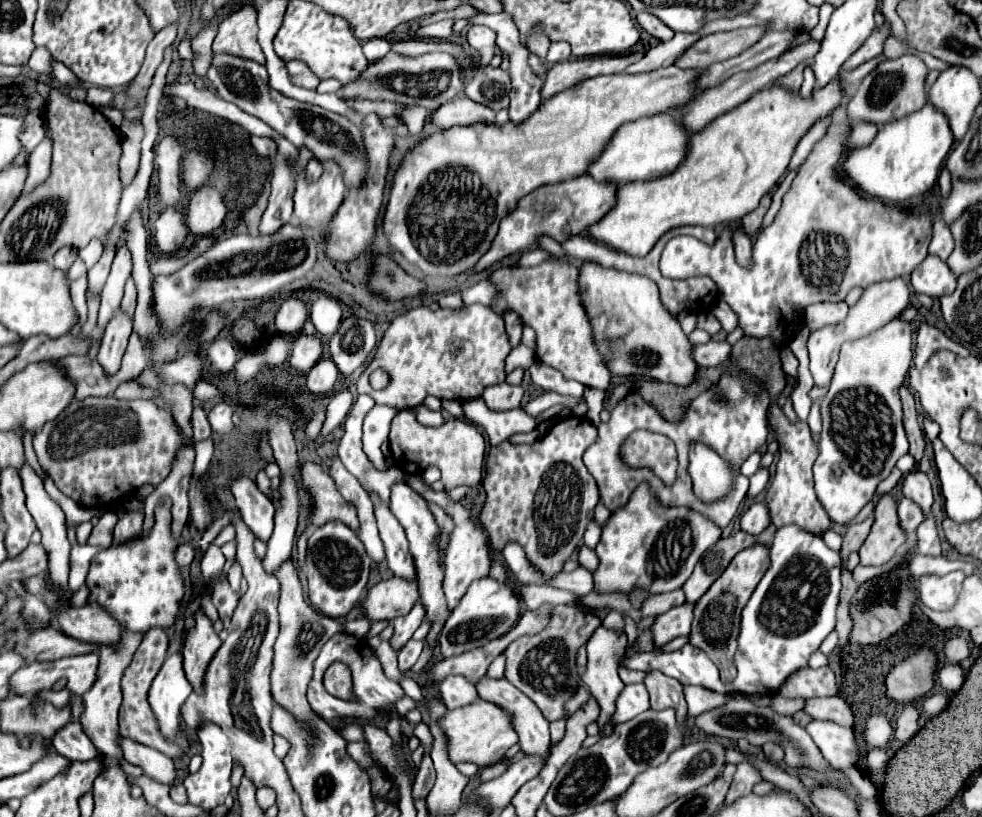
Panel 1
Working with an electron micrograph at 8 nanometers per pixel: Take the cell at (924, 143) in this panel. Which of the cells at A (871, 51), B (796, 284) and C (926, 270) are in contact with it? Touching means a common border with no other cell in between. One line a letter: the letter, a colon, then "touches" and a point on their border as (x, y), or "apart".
A: apart
B: touches (858, 190)
C: apart

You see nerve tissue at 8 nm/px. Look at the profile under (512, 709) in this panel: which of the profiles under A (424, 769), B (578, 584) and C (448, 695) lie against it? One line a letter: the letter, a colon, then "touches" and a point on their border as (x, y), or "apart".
A: apart
B: apart
C: touches (476, 691)

